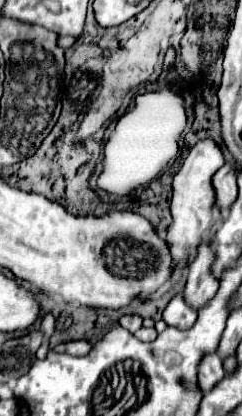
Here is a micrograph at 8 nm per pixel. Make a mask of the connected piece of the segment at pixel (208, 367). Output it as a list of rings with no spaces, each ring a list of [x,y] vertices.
[[[208,354],[204,358],[204,362],[200,364],[200,374],[198,374],[198,382],[202,392],[208,392],[216,386],[216,382],[220,382],[226,376],[224,368],[222,368],[222,358],[218,354]]]

